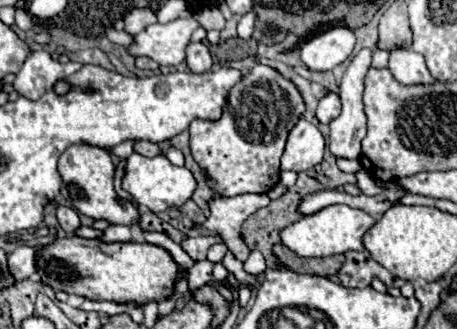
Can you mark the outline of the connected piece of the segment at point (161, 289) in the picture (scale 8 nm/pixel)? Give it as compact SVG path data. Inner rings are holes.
M79 236L59 238L53 244L41 248L37 258L37 272L43 284L49 284L53 290L63 290L67 294L77 294L89 300L137 306L167 300L173 294L173 284L183 276L179 264L161 246L133 242L105 244Z

